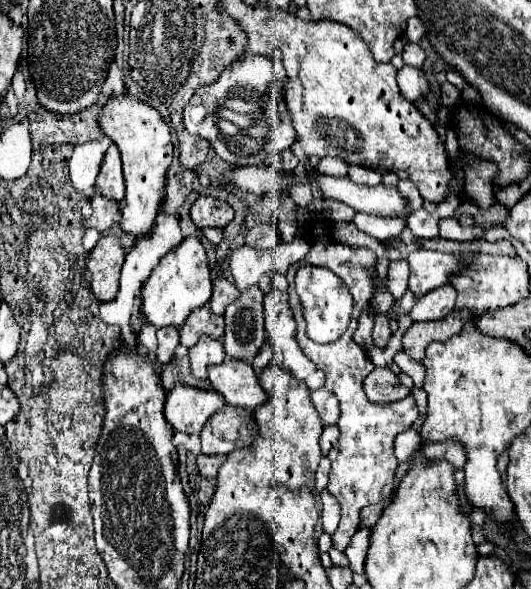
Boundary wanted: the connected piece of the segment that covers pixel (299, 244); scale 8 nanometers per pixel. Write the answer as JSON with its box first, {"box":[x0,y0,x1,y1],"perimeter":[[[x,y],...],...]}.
{"box":[230,232,310,290],"perimeter":[[[298,232],[292,242],[281,241],[273,250],[256,250],[248,244],[230,252],[230,272],[240,290],[256,286],[262,274],[286,274],[290,264],[302,260],[310,250],[308,234]]]}

